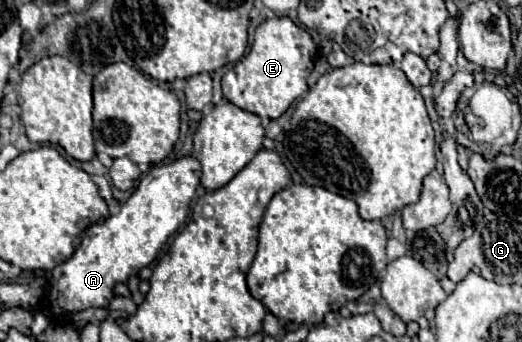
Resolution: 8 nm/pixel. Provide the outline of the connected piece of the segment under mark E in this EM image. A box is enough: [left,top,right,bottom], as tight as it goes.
[223,17,317,119]

